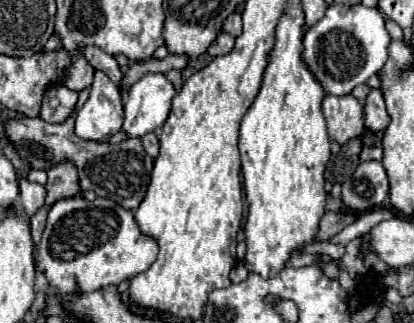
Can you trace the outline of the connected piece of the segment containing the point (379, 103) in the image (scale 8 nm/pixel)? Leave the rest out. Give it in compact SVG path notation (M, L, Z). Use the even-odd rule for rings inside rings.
M379 89L369 91L365 105L363 105L363 113L365 113L365 127L371 131L383 131L389 123L389 115L385 109L385 101Z

